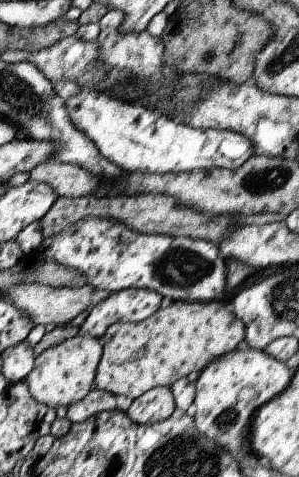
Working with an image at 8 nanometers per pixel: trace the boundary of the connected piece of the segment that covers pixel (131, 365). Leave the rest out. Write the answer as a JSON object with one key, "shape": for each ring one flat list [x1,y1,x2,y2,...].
{"shape":[[220,300,173,301,141,322,119,321,107,328,101,338,103,356,97,366,95,385,135,400,152,388,170,387,193,371,201,372,213,360,233,352,243,340,245,324]]}

